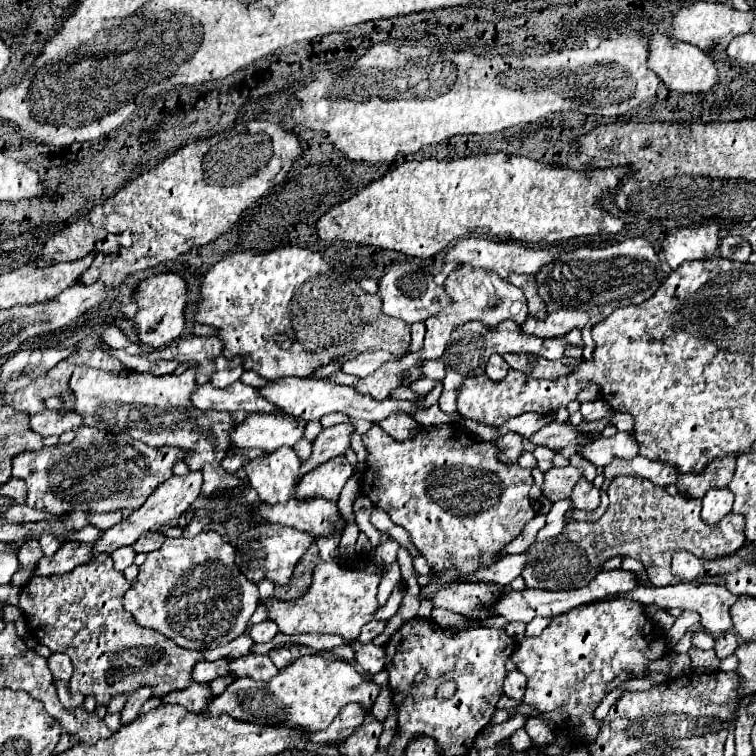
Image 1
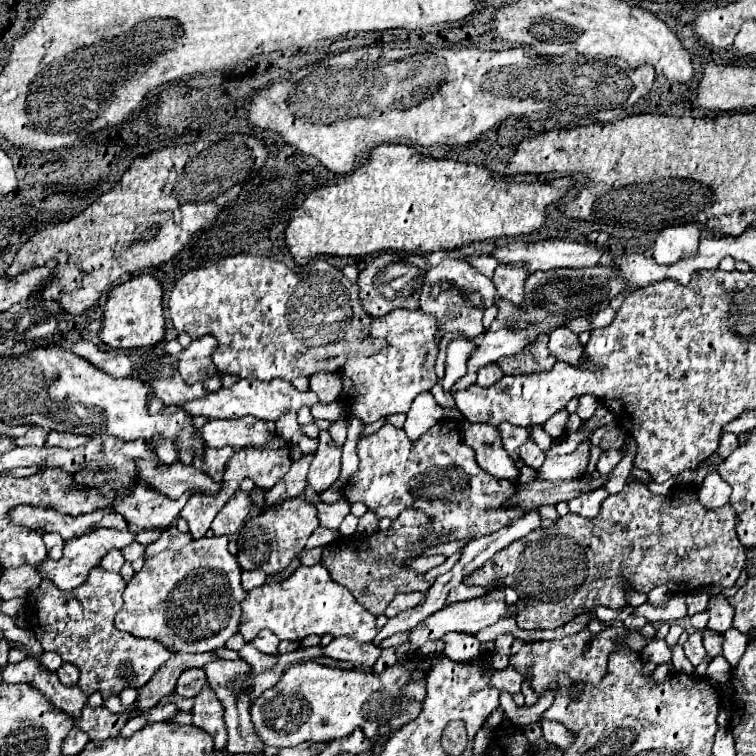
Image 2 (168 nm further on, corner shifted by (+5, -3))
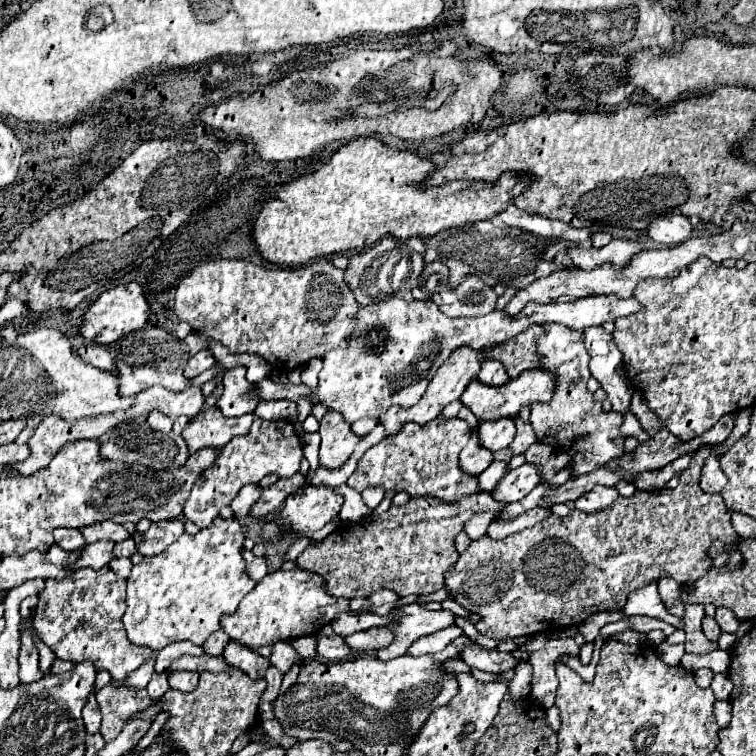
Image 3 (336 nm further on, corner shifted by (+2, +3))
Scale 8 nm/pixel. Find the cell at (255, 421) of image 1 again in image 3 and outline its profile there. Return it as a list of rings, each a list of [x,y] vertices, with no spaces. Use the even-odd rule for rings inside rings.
[[[208,408],[206,412],[200,412],[190,420],[190,424],[182,432],[182,438],[186,440],[190,454],[200,448],[222,448],[234,436],[246,436],[252,422],[254,414],[224,418],[218,408]]]

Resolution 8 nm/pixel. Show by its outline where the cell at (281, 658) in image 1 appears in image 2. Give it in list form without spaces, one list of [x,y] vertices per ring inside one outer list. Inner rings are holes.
[[[245,644],[241,650],[239,650],[239,656],[241,660],[245,660],[253,674],[261,674],[265,670],[271,670],[275,664],[277,664],[277,656],[267,656],[267,654],[261,654],[259,650],[251,648],[251,644]]]

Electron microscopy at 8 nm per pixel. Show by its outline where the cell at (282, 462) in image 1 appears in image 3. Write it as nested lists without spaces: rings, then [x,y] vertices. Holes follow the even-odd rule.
[[[256,418],[254,426],[250,428],[250,434],[242,438],[232,438],[220,450],[214,470],[206,470],[206,474],[198,478],[184,506],[184,518],[200,528],[208,528],[212,520],[218,516],[218,512],[232,502],[232,498],[244,484],[258,484],[266,474],[290,478],[292,474],[298,472],[300,458],[302,458],[302,442],[292,422],[286,420],[272,422],[272,420]]]

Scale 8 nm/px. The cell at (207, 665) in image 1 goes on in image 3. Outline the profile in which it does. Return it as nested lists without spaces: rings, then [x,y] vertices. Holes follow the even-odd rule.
[[[176,670],[168,676],[170,688],[182,690],[182,692],[194,690],[198,686],[198,680],[200,680],[200,674],[198,672],[188,672],[188,670]]]

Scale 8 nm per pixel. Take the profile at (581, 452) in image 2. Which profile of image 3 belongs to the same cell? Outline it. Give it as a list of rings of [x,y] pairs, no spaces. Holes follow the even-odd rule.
[[[524,462],[520,468],[510,470],[492,494],[494,494],[494,498],[498,498],[502,502],[518,502],[526,494],[530,494],[532,488],[536,488],[540,484],[540,480],[542,480],[540,466]]]

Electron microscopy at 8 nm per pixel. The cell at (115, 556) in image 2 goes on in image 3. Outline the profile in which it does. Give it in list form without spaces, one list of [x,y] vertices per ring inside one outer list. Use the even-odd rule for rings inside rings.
[[[98,540],[94,544],[88,544],[82,558],[78,560],[78,568],[90,566],[90,568],[98,570],[102,566],[108,566],[110,560],[114,558],[112,550],[114,550],[114,542],[110,542],[110,540]]]

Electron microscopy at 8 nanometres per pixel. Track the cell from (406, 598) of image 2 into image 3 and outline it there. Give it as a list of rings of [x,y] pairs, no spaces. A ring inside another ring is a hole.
[[[378,590],[368,600],[372,604],[372,612],[384,616],[394,608],[394,604],[400,600],[400,596],[394,590]]]

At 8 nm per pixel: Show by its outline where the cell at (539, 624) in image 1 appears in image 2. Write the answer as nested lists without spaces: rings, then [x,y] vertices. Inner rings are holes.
[[[719,594],[719,596],[711,598],[707,610],[711,614],[707,628],[709,630],[715,630],[719,634],[725,634],[731,628],[731,620],[733,620],[733,608],[727,604],[725,596]]]

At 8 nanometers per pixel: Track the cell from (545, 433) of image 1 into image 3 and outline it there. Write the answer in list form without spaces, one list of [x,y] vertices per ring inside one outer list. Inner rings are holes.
[[[498,418],[490,422],[480,422],[480,440],[482,446],[490,448],[492,452],[508,448],[514,440],[516,424],[512,418]]]

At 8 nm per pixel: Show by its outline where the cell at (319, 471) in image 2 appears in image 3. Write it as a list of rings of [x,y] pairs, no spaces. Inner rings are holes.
[[[332,410],[320,422],[320,436],[320,464],[328,470],[340,468],[354,452],[354,446],[360,440],[350,432],[350,424],[338,412]]]

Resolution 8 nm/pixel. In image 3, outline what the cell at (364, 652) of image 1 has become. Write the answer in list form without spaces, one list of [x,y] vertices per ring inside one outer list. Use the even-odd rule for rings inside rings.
[[[338,634],[332,636],[316,636],[318,640],[318,656],[326,660],[344,660],[346,656],[352,654],[352,648],[346,644],[346,640]]]

